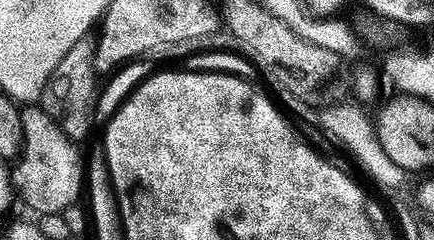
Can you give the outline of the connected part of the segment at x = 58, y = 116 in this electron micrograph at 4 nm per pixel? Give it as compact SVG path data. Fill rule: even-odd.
M91 36L81 37L74 47L70 47L70 51L66 51L66 55L62 55L38 98L39 104L73 143L81 143L92 133L92 124L96 121L96 80L95 40Z

